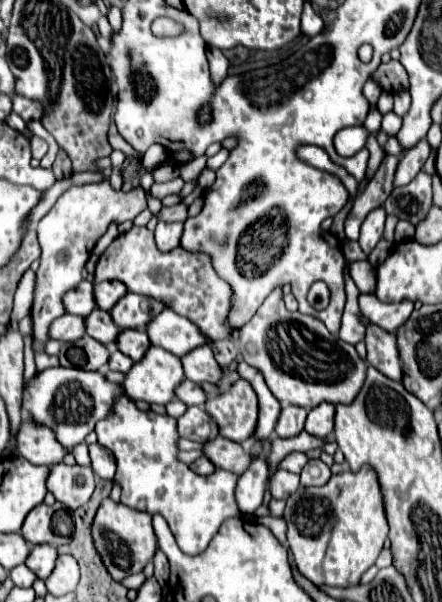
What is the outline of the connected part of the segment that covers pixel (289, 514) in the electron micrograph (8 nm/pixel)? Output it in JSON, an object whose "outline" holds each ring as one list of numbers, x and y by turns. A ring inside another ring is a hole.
{"outline":[[368,465,358,473,344,471,332,475,322,487,298,487,286,499,284,519,296,567,316,585,358,585,366,569,374,565,388,535,378,479]]}

